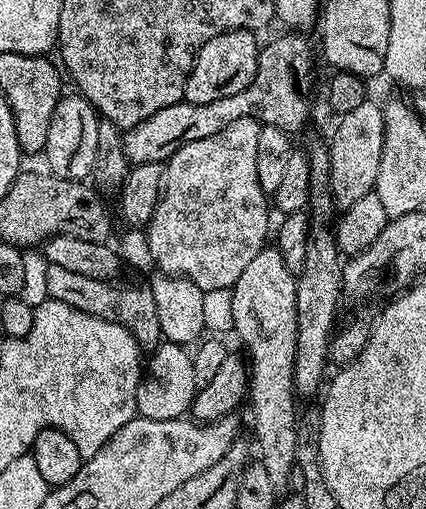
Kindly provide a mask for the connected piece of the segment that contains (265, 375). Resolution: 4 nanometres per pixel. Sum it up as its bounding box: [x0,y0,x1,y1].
[231,246,298,490]

